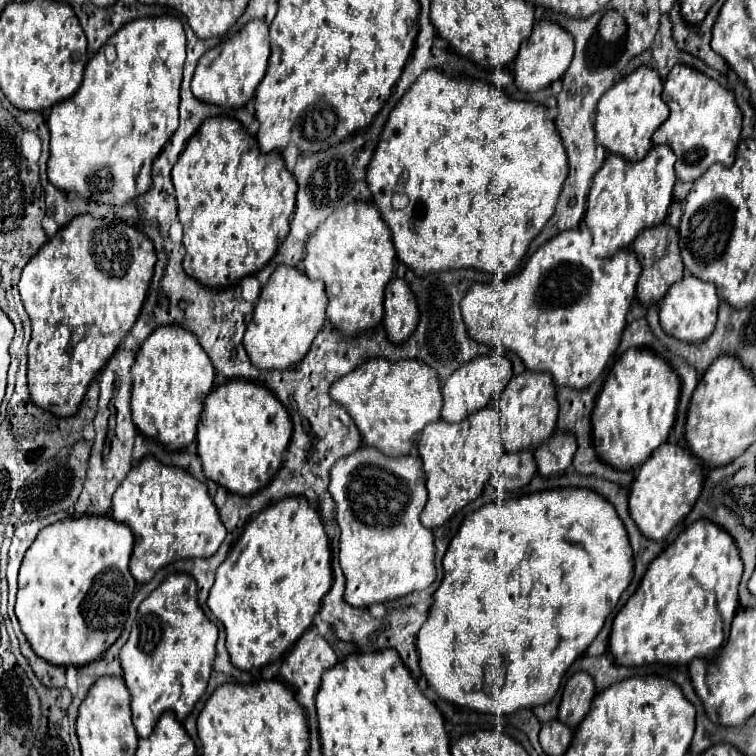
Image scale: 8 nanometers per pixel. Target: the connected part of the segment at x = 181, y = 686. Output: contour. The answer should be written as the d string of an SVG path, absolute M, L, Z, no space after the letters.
M171 573L139 605L127 643L121 647L123 681L131 691L133 723L139 737L149 737L163 711L173 711L183 721L207 689L215 659L217 625L207 619L197 603L195 579L189 573Z

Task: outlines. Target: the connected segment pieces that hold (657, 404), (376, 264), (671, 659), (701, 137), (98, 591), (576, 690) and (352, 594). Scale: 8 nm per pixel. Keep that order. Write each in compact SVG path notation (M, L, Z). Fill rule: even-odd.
M629 349L609 371L591 415L597 455L615 469L631 471L667 441L679 401L679 377L649 349Z
M359 201L335 211L317 227L305 245L303 265L307 277L325 283L329 321L345 335L357 335L383 319L383 291L393 277L393 261L395 247L387 223L373 203Z
M699 519L689 525L679 537L649 563L649 569L635 591L635 595L615 615L609 635L609 651L619 665L637 667L645 663L675 663L687 665L695 657L713 657L721 651L727 633L725 625L731 625L739 607L737 587L741 581L743 563L735 541L719 525Z
M675 65L665 79L663 101L669 107L669 119L653 133L653 143L671 145L677 157L675 173L679 181L697 181L713 163L725 167L733 165L743 113L729 89L689 65Z
M109 515L67 517L43 527L19 569L15 615L31 649L61 667L99 659L121 635L135 579L129 573L133 533Z
M585 671L573 673L563 687L563 697L559 705L559 721L567 723L567 727L571 729L577 729L577 725L585 719L591 707L593 695L595 695L593 677Z
M359 447L355 453L339 459L331 469L329 493L335 501L335 517L341 529L341 569L347 579L345 601L351 607L369 607L373 603L385 603L413 591L429 587L435 579L435 545L431 529L423 527L419 513L427 503L423 461L413 455L387 457L375 447Z

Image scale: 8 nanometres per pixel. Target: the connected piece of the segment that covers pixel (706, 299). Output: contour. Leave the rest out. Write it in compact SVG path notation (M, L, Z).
M685 275L679 283L673 283L667 295L659 303L659 319L661 327L681 341L701 341L711 335L717 321L719 297L713 283L705 283L693 275Z

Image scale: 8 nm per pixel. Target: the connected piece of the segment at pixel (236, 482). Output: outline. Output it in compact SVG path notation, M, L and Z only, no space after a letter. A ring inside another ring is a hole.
M231 379L215 387L203 403L197 455L211 481L237 495L253 495L279 471L291 431L291 417L271 389L247 379Z

